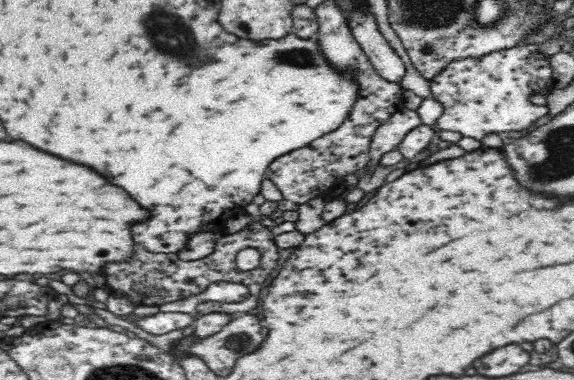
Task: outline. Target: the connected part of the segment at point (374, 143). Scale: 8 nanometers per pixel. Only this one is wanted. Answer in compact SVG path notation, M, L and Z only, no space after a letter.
M408 108L398 110L388 120L380 124L370 143L370 160L368 160L364 172L368 175L372 174L383 155L396 149L405 135L421 124L422 119L417 111Z

